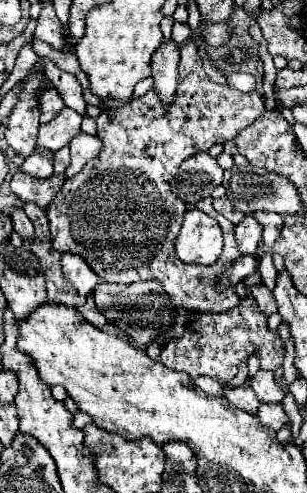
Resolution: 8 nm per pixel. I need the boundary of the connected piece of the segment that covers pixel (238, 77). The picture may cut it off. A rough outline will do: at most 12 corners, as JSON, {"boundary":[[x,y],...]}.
{"boundary":[[225,71],[229,84],[246,93],[255,89],[255,78],[242,72]]}

